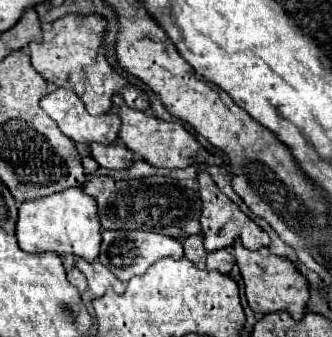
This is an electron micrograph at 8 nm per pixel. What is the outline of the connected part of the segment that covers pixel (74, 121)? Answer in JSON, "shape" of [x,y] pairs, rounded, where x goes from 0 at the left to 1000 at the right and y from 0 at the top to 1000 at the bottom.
{"shape":[[[169,264],[127,288],[127,329],[151,341],[181,389],[223,424],[307,424],[331,430],[349,418],[361,389],[361,353],[343,329],[313,341],[271,341],[235,282],[211,264]]]}

